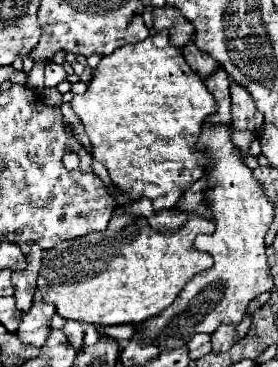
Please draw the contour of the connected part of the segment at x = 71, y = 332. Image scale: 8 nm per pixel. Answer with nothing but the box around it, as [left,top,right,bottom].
[51,314,85,350]

